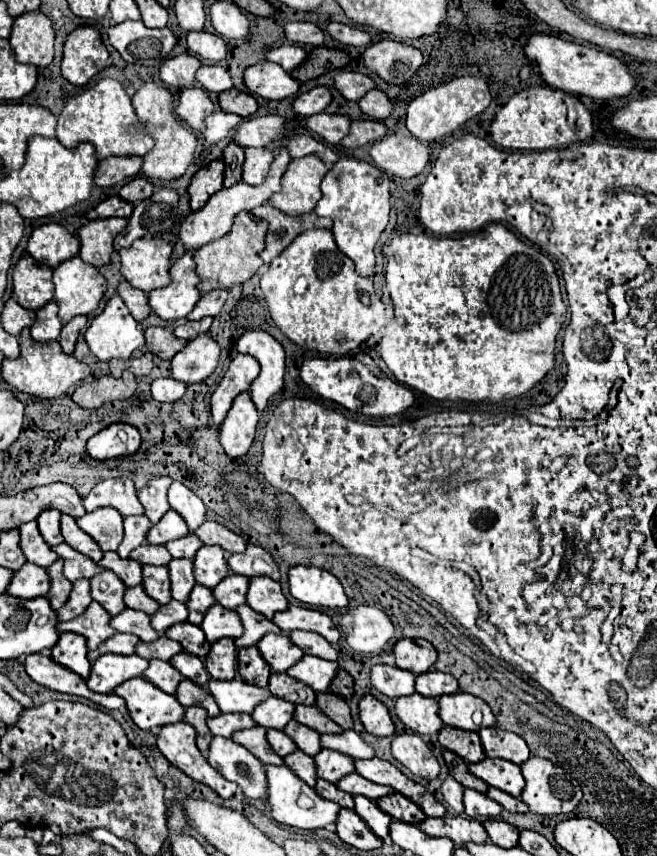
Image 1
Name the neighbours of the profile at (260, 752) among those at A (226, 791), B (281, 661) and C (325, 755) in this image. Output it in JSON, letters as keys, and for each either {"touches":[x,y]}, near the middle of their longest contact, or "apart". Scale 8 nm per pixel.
{"A":"apart","B":"apart","C":"apart"}

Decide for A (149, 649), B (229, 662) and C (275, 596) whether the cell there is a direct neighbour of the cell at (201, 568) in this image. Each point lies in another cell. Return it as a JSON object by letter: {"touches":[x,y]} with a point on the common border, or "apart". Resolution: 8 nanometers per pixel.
{"A":"apart","B":"apart","C":"apart"}

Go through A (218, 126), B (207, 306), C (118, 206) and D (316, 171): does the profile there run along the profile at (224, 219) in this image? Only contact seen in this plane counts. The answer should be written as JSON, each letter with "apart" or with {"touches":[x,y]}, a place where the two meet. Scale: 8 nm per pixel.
{"A":"apart","B":"apart","C":"apart","D":{"touches":[280,181]}}

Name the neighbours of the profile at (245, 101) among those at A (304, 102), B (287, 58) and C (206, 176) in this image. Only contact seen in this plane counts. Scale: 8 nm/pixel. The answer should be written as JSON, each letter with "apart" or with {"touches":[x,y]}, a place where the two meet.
{"A":"apart","B":"apart","C":"apart"}

